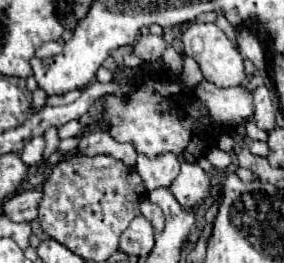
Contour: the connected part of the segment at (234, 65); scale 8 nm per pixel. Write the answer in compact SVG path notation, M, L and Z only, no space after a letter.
M202 22L192 24L190 28L186 28L182 32L182 44L184 44L184 54L198 62L198 66L208 82L212 82L220 88L240 86L246 82L240 50L226 38L226 34L216 24L202 24Z

